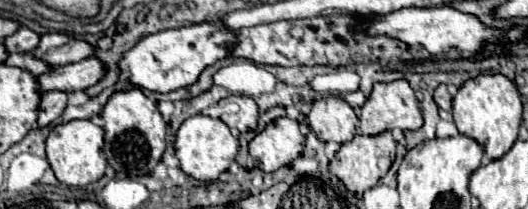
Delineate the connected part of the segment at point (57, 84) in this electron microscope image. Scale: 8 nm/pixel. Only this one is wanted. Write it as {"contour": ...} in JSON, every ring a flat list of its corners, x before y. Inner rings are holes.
{"contour":[[91,56,75,64,53,68,51,72,39,76,39,84,41,84,41,92,47,92,47,90,75,92,75,90,85,90,89,86,95,86,105,78,105,72,107,72,107,66,99,58]]}

